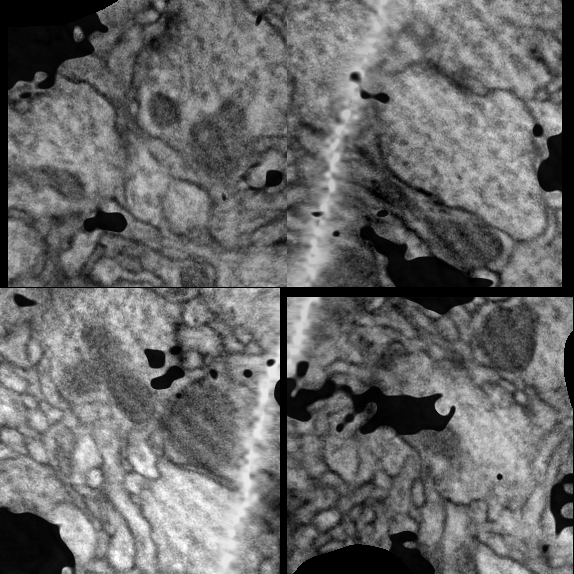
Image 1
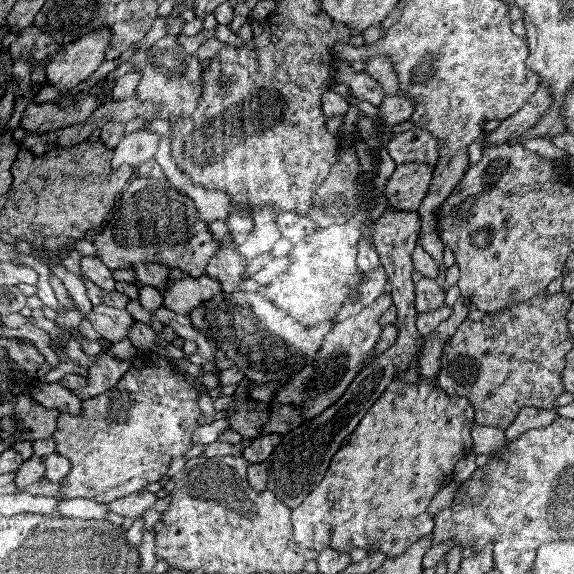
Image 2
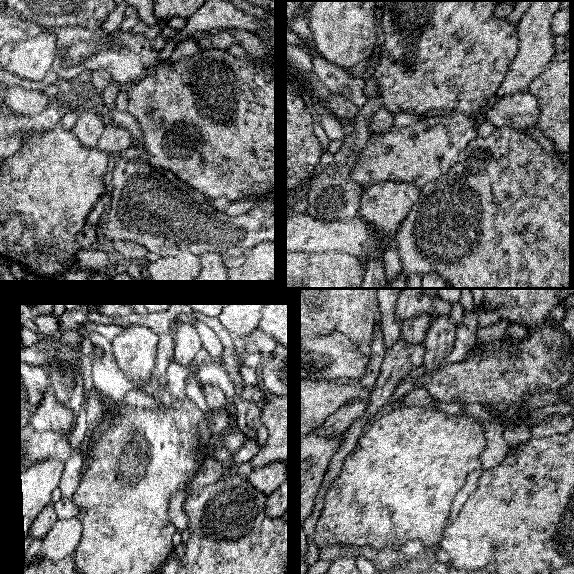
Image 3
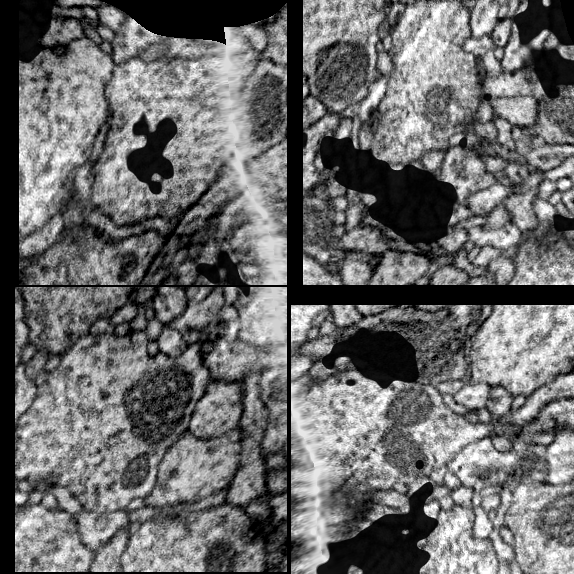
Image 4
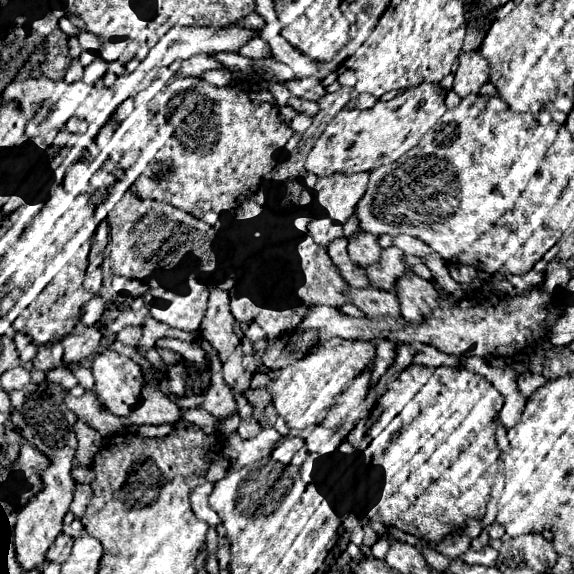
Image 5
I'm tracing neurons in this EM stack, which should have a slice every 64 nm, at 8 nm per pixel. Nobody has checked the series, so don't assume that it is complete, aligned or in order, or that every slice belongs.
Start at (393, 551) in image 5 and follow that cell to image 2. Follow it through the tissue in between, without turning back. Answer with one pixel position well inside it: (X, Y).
(329, 563)

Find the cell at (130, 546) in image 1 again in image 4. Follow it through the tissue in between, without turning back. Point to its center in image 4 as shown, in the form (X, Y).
(572, 411)

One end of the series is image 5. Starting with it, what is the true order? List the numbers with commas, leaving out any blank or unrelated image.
5, 3, 4, 1, 2

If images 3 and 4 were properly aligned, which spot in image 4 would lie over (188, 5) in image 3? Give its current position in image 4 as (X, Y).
(446, 518)

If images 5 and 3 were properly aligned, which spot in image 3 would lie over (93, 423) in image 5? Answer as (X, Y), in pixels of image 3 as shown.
(106, 384)

